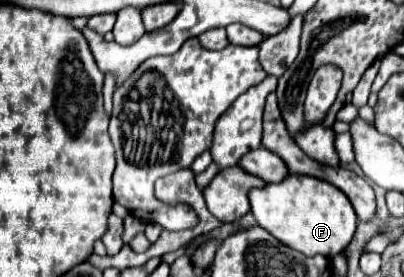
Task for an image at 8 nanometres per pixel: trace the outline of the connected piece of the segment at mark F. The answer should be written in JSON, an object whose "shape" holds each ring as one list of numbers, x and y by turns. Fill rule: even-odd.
{"shape":[[289,175,281,183,269,183,265,187,251,189,249,201,257,223,265,231,269,231,283,245,297,249,307,257,317,253,333,257,349,245,355,233,357,215,345,193,327,181,309,175]]}

